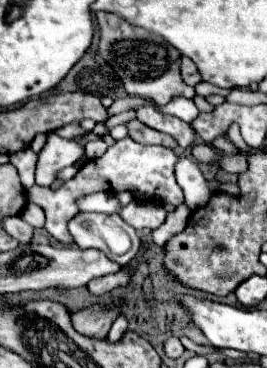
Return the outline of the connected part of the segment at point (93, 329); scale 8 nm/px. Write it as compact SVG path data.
M110 306L108 310L80 310L72 314L72 326L76 328L76 332L88 336L88 338L106 338L108 330L114 322L114 318L120 314L120 306Z

